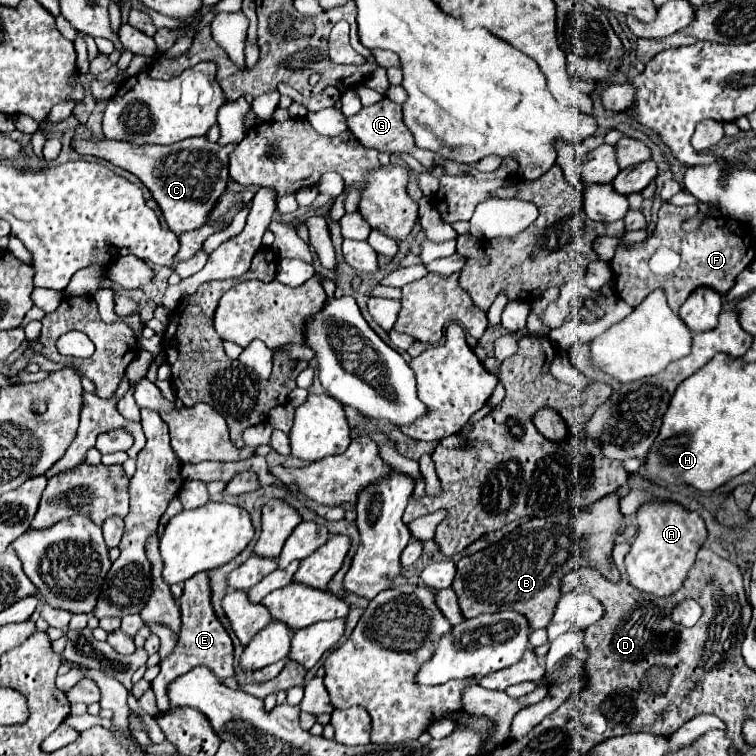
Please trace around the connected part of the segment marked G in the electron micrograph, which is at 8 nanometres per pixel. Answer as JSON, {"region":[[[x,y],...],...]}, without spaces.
{"region":[[[388,97],[376,105],[370,107],[362,107],[360,113],[348,117],[348,127],[352,129],[352,133],[356,135],[356,139],[366,145],[366,147],[374,147],[378,151],[386,151],[386,153],[408,153],[414,159],[418,159],[426,169],[432,167],[434,163],[434,153],[426,151],[426,149],[416,149],[414,147],[414,139],[412,133],[406,129],[406,125],[402,123],[402,109],[398,103],[390,101]]]}

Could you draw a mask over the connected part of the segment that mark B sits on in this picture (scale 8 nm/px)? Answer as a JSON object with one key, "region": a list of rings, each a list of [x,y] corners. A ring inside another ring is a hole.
{"region":[[[608,495],[588,509],[566,511],[546,519],[530,519],[506,535],[500,543],[486,547],[456,563],[456,579],[452,589],[458,595],[460,611],[466,619],[480,613],[516,611],[524,615],[530,629],[542,629],[552,619],[560,597],[560,579],[580,567],[594,567],[606,579],[618,581],[618,569],[612,563],[616,531],[624,527],[620,499]]]}

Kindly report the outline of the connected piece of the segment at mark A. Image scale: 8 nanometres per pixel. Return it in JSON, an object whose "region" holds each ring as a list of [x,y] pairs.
{"region":[[[670,501],[642,505],[638,509],[638,535],[624,559],[630,585],[650,595],[668,597],[676,593],[682,587],[688,569],[694,565],[696,553],[706,537],[706,523],[698,513],[690,513],[682,505]]]}

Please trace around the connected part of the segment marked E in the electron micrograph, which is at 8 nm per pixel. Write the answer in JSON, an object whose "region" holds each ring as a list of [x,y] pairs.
{"region":[[[200,573],[194,575],[192,579],[184,581],[184,593],[180,597],[180,617],[182,617],[182,627],[178,633],[178,643],[174,647],[174,651],[162,659],[160,667],[160,675],[152,681],[152,689],[156,693],[156,701],[160,711],[170,711],[170,703],[166,697],[166,689],[172,683],[172,679],[176,679],[178,675],[188,673],[190,669],[194,669],[196,665],[206,665],[218,679],[226,679],[226,677],[234,677],[234,649],[232,649],[232,639],[226,633],[226,629],[220,625],[220,621],[216,619],[212,605],[210,605],[210,587],[208,587],[208,575]]]}

